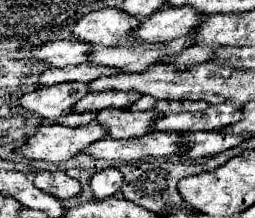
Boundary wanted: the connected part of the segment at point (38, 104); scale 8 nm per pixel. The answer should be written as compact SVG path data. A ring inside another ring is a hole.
M61 83L61 85L51 85L51 87L41 87L33 93L27 93L19 99L21 107L35 111L43 117L43 123L61 123L61 125L89 125L95 121L95 111L87 113L77 113L73 107L79 99L83 99L89 93L89 83ZM73 115L73 123L65 123L67 117Z

